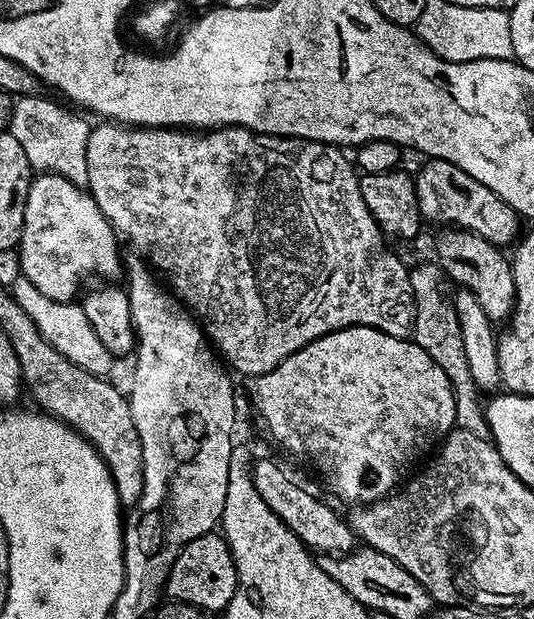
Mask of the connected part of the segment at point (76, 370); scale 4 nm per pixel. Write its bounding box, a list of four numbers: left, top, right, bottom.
[19,340,143,502]

